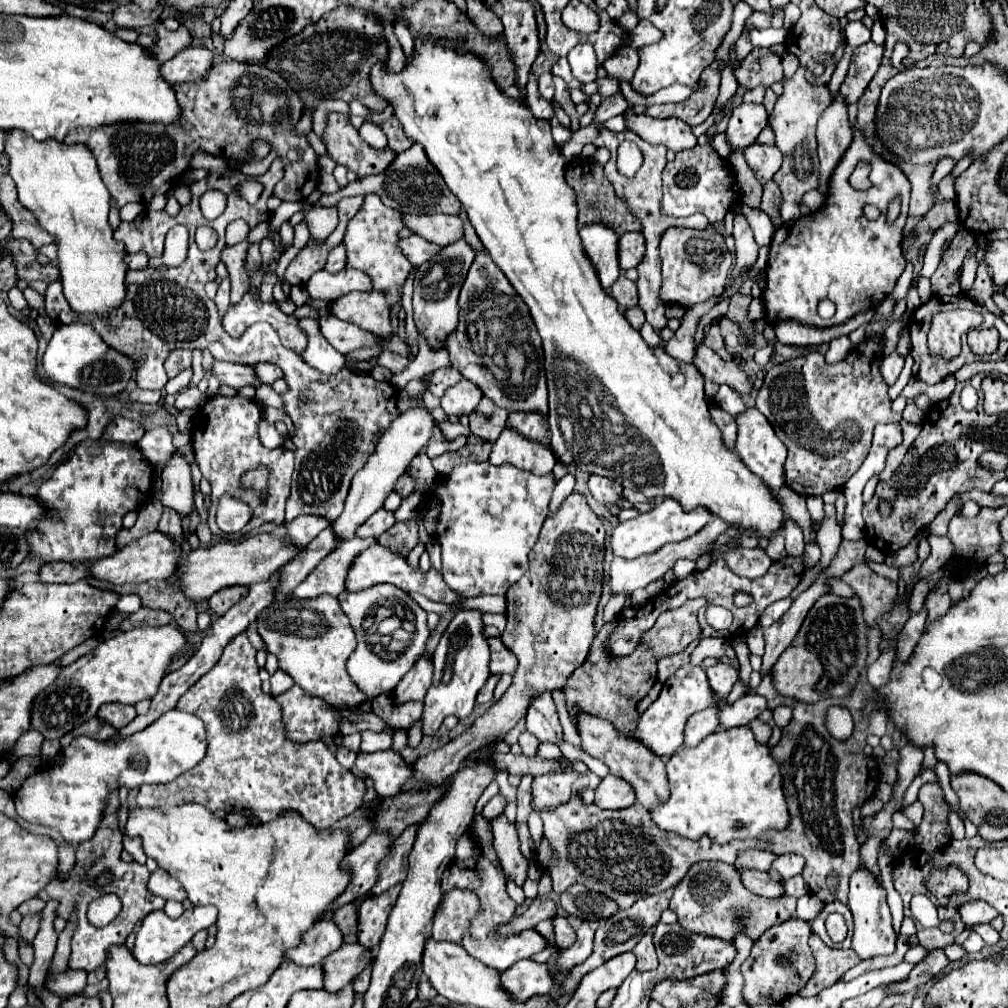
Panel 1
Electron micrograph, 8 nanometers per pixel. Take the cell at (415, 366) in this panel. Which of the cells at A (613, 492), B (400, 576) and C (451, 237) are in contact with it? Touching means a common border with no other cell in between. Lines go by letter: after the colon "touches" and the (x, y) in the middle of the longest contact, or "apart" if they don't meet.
A: apart
B: apart
C: apart

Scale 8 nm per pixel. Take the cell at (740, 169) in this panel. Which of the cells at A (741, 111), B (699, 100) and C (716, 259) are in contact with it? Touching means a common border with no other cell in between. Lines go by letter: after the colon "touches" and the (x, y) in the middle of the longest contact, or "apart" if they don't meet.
A: touches (736, 146)
B: apart
C: apart

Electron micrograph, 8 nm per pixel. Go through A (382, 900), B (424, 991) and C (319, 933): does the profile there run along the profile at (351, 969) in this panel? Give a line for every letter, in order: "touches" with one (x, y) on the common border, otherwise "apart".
A: touches (363, 946)
B: apart
C: touches (331, 952)

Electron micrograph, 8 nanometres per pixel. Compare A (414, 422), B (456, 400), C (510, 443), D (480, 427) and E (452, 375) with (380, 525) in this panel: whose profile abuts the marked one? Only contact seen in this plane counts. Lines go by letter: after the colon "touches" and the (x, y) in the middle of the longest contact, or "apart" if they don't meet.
A: touches (367, 519)
B: apart
C: apart
D: apart
E: apart

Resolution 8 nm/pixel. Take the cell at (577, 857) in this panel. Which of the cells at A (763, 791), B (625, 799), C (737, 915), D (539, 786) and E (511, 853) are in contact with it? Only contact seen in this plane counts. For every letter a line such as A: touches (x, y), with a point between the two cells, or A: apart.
A: touches (693, 839)
B: touches (612, 809)
C: touches (701, 860)
D: touches (560, 806)
E: apart

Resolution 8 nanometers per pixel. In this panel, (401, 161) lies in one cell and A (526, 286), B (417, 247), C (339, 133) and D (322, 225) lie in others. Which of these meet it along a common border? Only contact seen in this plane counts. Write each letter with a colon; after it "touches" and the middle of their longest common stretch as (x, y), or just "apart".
A: touches (439, 173)
B: apart
C: touches (379, 173)
D: touches (326, 205)

